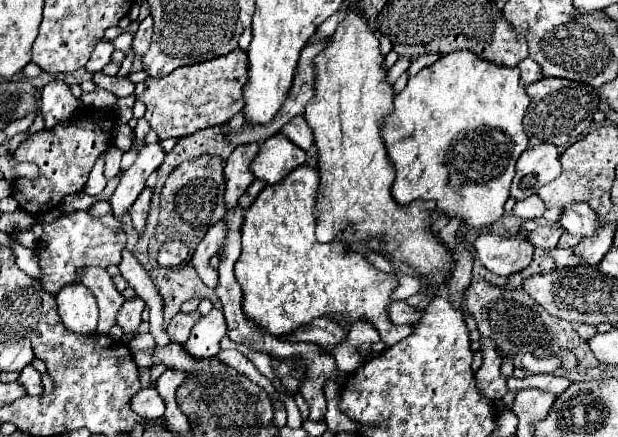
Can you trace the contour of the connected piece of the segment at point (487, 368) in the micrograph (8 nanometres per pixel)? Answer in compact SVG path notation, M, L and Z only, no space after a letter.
M481 337L483 363L480 370L476 372L476 388L482 396L486 396L490 402L500 400L508 388L506 380L502 380L502 360L498 355L496 343Z

